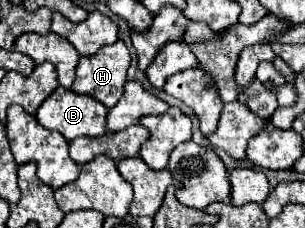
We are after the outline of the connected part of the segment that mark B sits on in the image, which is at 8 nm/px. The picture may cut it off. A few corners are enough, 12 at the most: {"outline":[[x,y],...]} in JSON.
{"outline":[[57,87],[37,121],[67,141],[101,137],[107,107]]}

